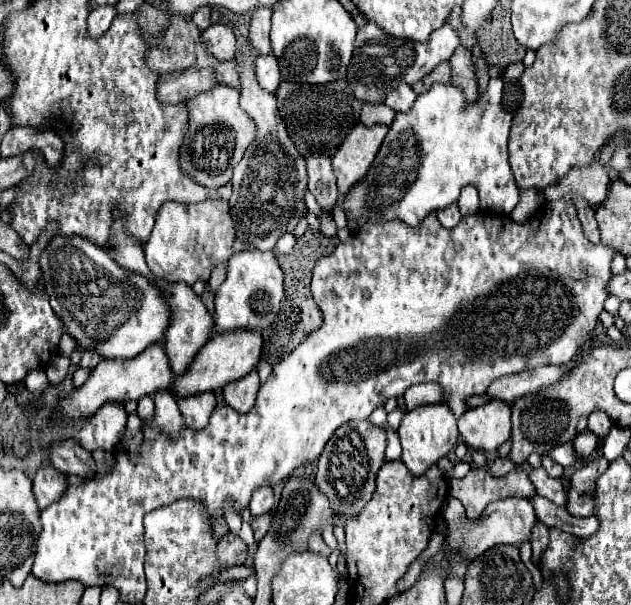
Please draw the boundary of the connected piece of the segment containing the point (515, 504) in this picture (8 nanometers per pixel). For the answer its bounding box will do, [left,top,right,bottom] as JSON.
[444,497,538,557]

